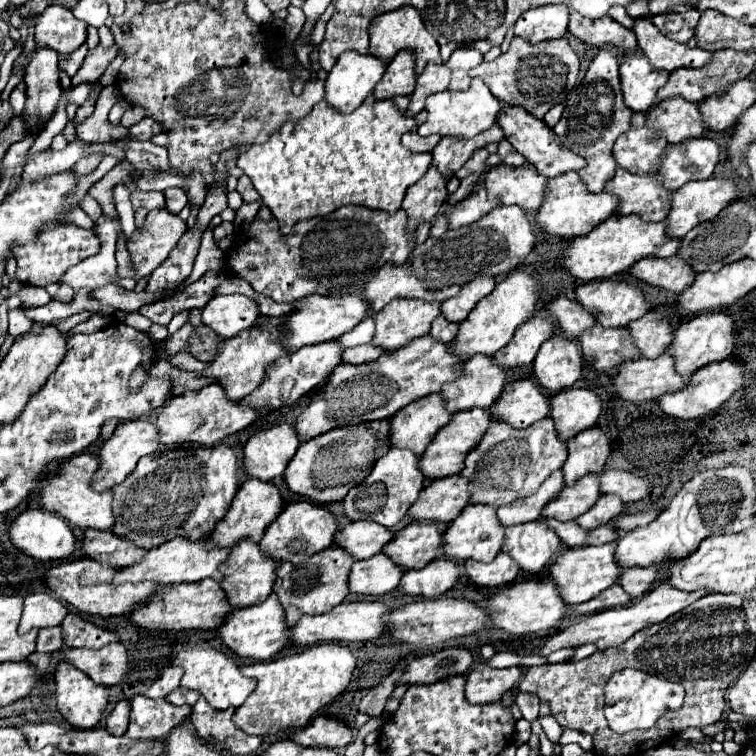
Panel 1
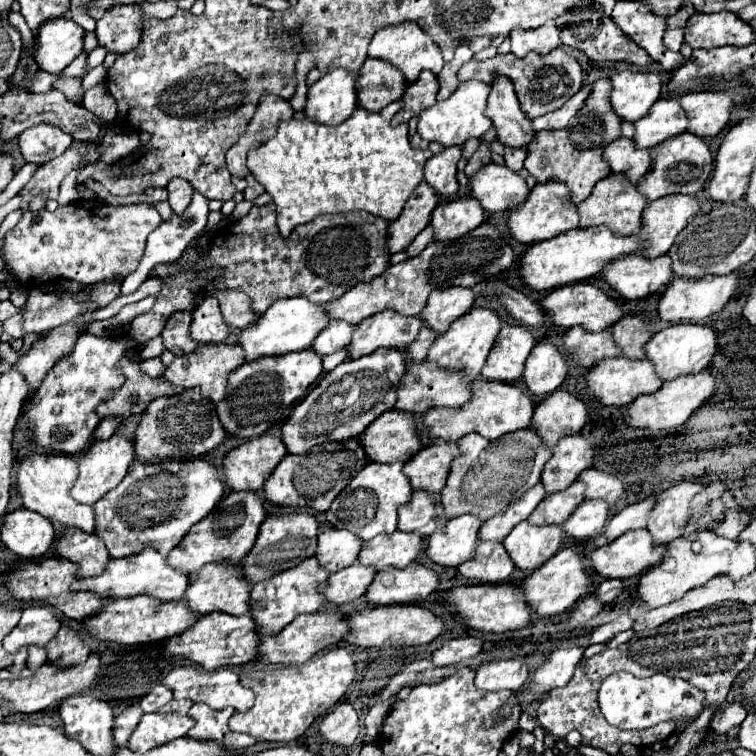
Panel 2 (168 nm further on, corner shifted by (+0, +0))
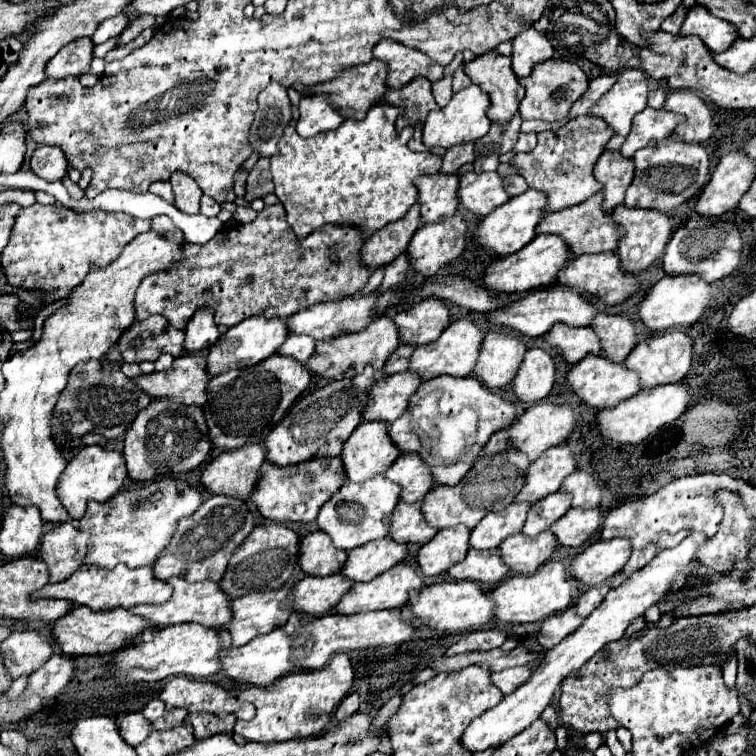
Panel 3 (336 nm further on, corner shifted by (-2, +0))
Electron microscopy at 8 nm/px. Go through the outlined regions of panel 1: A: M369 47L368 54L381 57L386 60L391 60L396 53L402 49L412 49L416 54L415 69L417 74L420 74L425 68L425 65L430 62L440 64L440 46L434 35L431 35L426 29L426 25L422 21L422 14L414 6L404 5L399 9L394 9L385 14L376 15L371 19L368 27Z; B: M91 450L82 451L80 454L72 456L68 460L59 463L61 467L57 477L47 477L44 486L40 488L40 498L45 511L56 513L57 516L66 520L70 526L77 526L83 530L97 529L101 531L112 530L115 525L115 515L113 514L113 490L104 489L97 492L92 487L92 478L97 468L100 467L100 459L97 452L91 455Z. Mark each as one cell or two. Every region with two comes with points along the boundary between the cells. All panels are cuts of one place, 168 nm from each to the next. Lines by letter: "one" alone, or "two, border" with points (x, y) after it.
A: one
B: one

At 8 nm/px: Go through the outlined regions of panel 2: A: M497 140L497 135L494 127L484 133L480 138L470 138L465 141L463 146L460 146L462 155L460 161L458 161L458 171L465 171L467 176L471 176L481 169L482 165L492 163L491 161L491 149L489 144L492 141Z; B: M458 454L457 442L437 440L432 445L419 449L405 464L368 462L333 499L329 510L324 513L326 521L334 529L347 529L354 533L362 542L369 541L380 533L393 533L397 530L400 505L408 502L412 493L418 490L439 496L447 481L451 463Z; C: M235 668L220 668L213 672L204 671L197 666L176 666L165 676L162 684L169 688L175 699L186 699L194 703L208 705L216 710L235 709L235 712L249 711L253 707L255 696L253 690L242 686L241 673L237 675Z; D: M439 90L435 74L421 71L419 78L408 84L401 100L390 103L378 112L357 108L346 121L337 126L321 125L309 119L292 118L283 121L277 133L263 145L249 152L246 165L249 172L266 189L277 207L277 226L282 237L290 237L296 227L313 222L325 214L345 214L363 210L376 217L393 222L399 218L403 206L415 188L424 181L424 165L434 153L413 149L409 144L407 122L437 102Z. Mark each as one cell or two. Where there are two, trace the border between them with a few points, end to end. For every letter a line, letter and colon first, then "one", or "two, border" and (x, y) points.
A: two, border (480, 138), (478, 146), (468, 159), (464, 169)
B: two, border (403, 464), (402, 473), (414, 490)
C: one
D: two, border (400, 100), (402, 107), (392, 117), (390, 123), (392, 125), (406, 124)

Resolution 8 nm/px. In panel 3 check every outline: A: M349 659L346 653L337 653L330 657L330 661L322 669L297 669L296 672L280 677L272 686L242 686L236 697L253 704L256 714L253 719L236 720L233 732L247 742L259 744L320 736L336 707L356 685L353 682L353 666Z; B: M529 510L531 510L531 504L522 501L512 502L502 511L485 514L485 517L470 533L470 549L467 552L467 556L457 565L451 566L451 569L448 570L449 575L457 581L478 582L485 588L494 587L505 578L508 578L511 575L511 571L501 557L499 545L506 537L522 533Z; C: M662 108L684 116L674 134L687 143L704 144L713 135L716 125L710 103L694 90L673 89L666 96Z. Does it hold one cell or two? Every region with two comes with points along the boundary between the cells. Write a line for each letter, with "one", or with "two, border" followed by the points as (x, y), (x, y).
A: one
B: two, border (498, 547), (484, 548), (470, 548)
C: one

